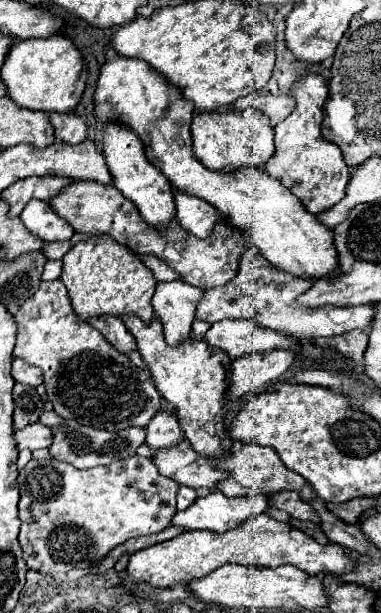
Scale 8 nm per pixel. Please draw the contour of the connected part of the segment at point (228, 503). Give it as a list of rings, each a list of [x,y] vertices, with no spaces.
[[[214,490],[206,498],[198,498],[188,510],[176,512],[172,524],[184,530],[228,532],[250,516],[264,514],[270,508],[268,496],[252,494],[246,498],[228,498]]]

